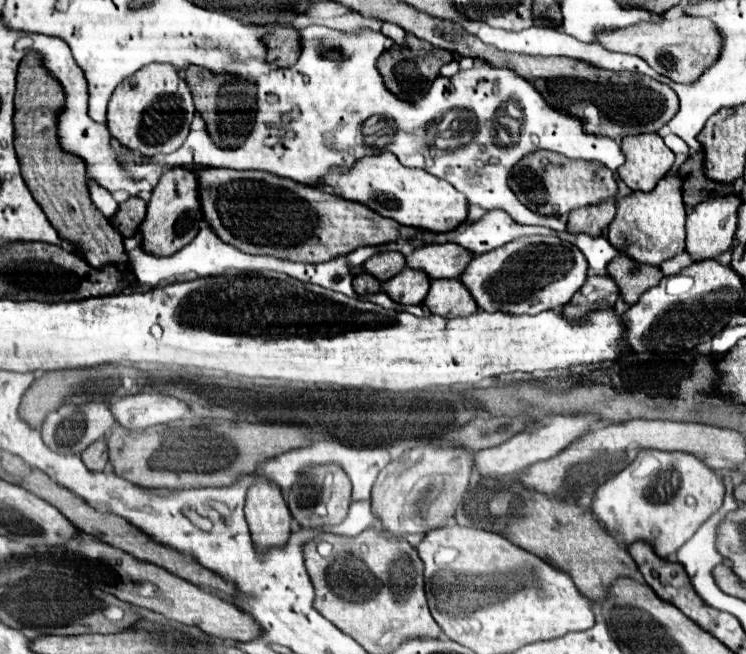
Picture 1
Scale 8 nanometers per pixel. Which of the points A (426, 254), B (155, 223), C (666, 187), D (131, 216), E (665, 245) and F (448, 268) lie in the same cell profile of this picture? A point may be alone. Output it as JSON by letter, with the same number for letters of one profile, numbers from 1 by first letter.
{"A":1,"B":2,"C":3,"D":4,"E":3,"F":1}

